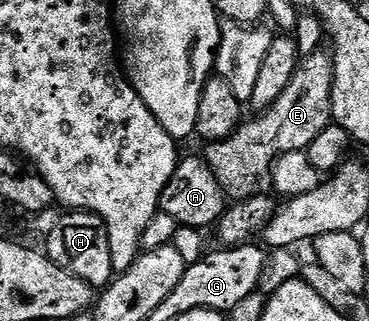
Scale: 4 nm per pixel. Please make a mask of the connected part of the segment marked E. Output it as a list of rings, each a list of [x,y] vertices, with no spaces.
[[[327,50],[315,51],[312,55],[305,55],[296,68],[294,77],[286,89],[282,89],[282,97],[274,101],[268,110],[261,111],[255,117],[241,122],[239,129],[229,139],[222,143],[208,143],[202,152],[204,164],[212,170],[218,185],[224,190],[229,200],[239,201],[261,194],[263,185],[271,176],[272,166],[280,156],[291,151],[307,151],[308,146],[324,129],[332,123],[332,57]]]

